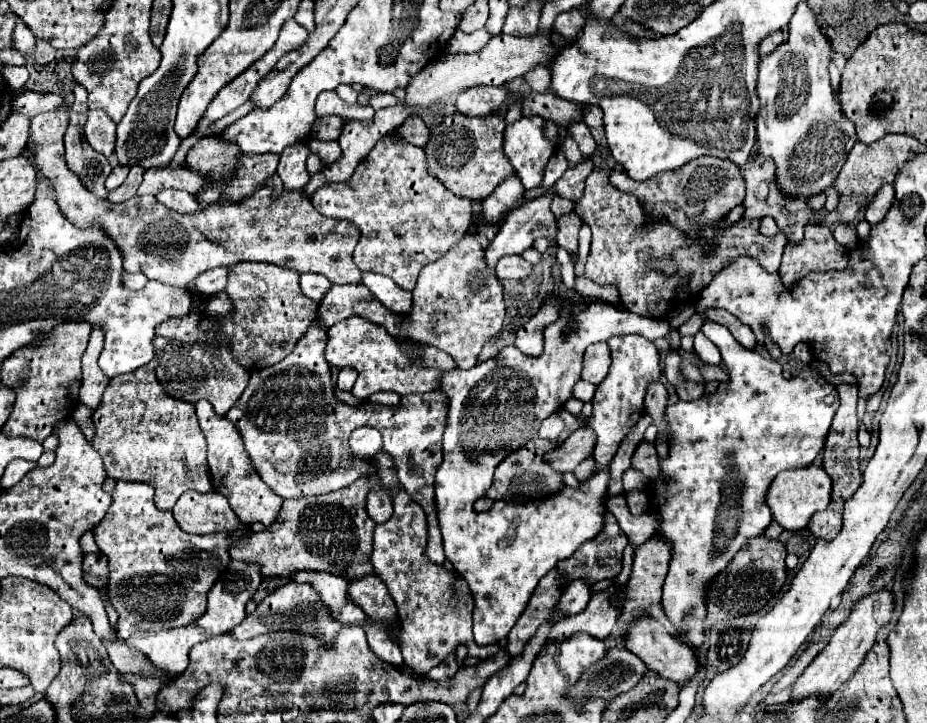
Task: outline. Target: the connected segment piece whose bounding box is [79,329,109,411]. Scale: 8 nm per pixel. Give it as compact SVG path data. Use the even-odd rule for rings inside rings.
M95 329L91 331L91 339L87 345L87 351L83 353L81 371L83 371L83 385L79 391L79 403L95 411L99 407L99 401L103 397L103 389L109 385L109 377L101 373L97 359L103 349L103 331Z

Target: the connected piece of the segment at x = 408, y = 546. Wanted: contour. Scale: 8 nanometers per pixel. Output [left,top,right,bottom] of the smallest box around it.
[371,491,485,675]

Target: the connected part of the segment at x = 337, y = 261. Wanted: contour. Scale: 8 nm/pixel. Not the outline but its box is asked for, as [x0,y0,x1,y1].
[29,111,361,287]

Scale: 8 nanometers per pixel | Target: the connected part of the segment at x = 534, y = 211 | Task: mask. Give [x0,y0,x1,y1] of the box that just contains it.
[485,189,557,265]

